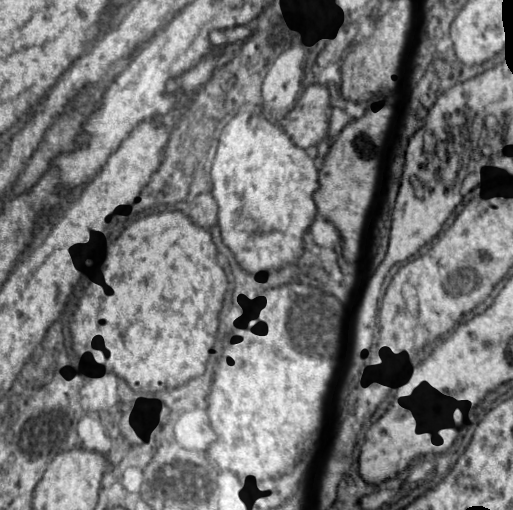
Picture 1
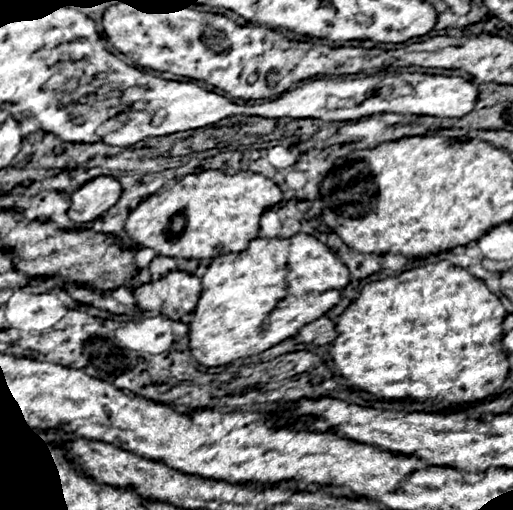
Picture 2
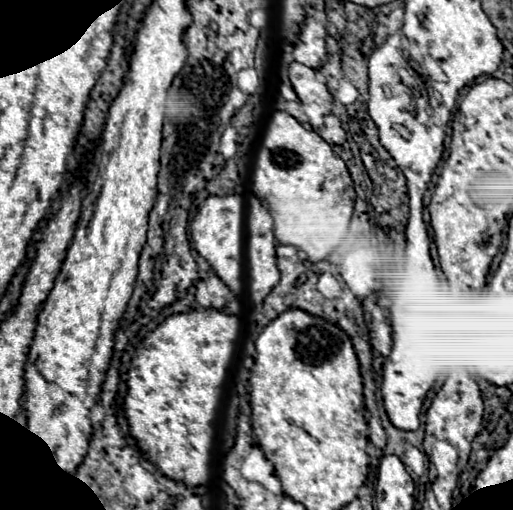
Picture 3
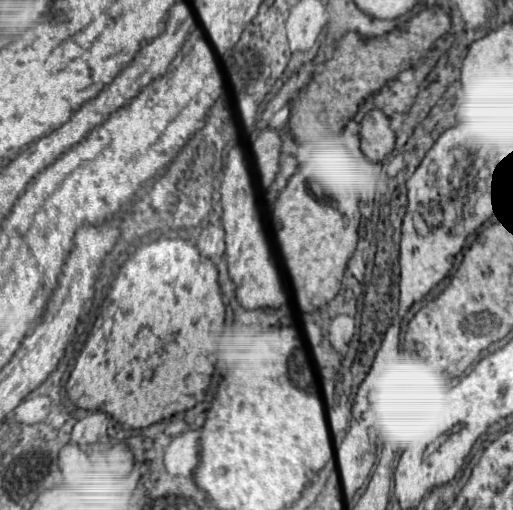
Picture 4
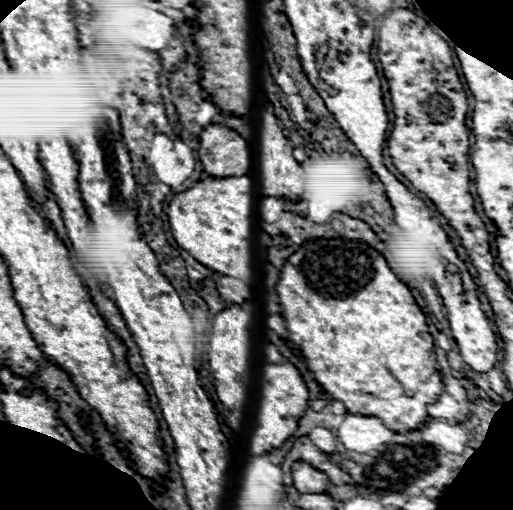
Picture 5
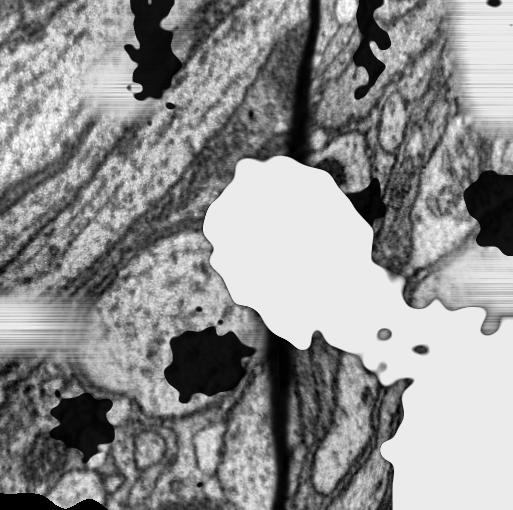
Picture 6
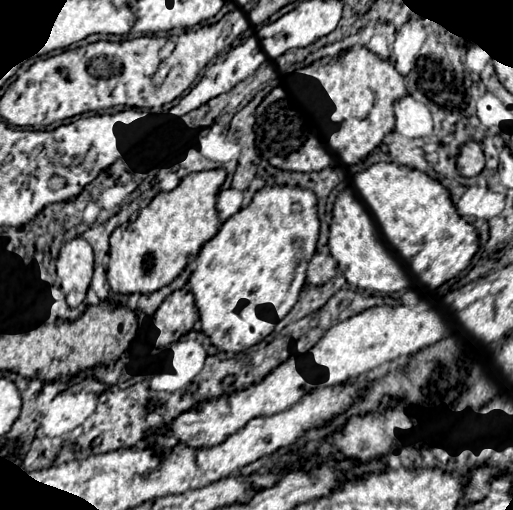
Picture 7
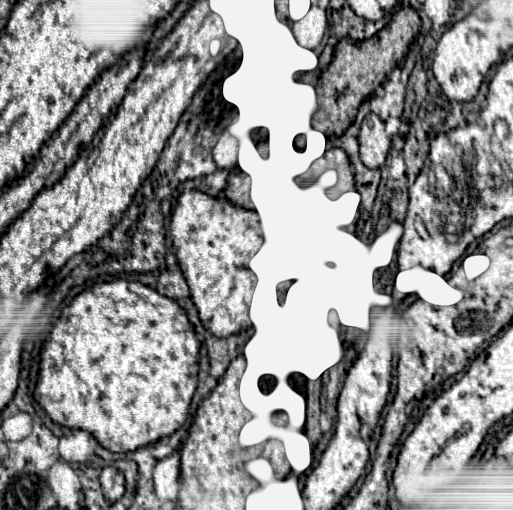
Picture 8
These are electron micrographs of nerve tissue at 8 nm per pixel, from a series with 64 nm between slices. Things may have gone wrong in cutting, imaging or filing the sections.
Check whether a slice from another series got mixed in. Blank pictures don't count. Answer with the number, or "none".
none

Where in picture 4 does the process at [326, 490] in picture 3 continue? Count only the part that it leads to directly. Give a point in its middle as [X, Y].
[279, 415]

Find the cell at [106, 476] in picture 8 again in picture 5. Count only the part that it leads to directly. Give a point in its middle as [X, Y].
[309, 480]

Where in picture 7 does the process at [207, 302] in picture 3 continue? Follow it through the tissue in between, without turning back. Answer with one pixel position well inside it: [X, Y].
[321, 268]

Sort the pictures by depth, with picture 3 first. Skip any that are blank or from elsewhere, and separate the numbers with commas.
3, 6, 8, 4, 2, 1, 7, 5

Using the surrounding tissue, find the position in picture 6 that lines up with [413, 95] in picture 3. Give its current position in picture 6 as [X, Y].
[461, 180]

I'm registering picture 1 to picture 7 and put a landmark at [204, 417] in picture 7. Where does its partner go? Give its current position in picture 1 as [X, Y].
[240, 46]

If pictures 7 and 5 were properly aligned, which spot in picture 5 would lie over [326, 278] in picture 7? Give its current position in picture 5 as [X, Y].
[222, 295]

